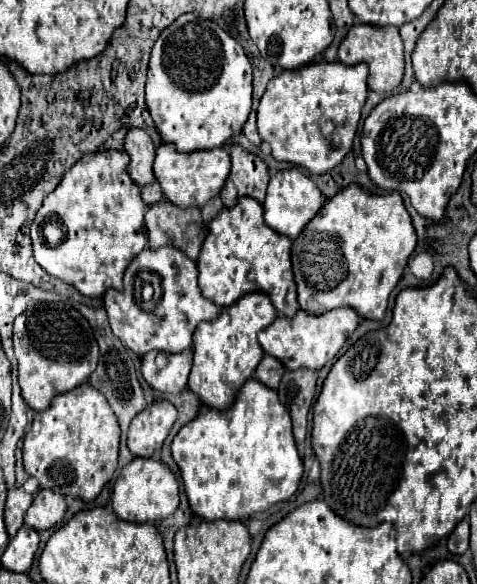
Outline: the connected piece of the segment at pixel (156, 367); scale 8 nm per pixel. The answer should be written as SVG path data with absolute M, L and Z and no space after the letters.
M192 349L182 353L150 351L142 357L142 375L146 383L160 393L180 393L186 389L192 369Z

